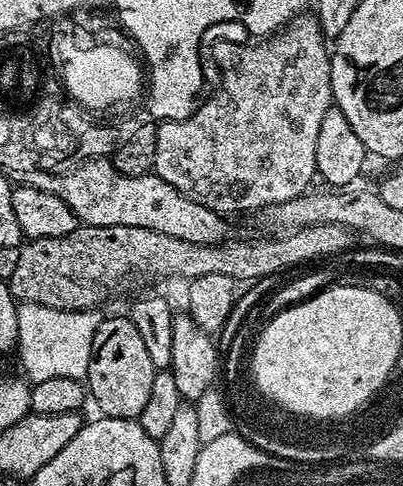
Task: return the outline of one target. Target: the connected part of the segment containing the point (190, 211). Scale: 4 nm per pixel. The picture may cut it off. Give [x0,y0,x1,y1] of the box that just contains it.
[22,158,228,244]

